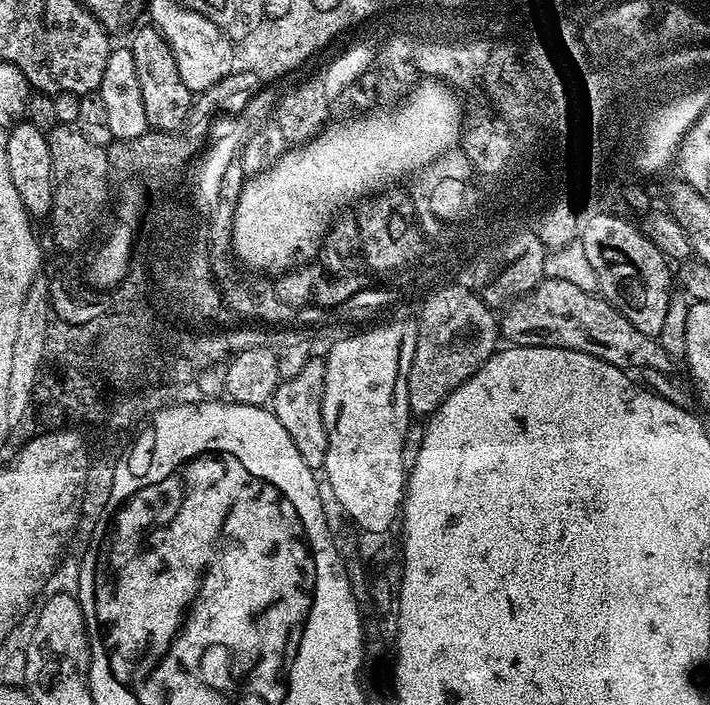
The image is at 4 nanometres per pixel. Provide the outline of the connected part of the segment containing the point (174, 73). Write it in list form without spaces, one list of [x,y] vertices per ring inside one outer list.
[[[155,26],[137,27],[136,37],[130,41],[134,62],[138,66],[138,82],[142,86],[142,102],[146,102],[148,123],[153,129],[174,131],[183,129],[187,118],[193,115],[194,93],[187,88],[179,74],[178,62],[167,38]]]

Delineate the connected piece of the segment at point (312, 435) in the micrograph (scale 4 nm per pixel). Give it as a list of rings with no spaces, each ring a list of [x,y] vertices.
[[[313,358],[294,374],[294,378],[281,380],[270,401],[270,410],[282,422],[286,434],[290,434],[290,442],[294,442],[298,454],[302,454],[302,462],[314,470],[323,469],[328,449],[328,435],[322,418],[322,398],[326,386],[326,366],[324,360]]]

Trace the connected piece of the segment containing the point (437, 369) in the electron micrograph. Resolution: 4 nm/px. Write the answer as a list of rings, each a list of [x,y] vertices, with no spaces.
[[[446,286],[446,290],[428,300],[427,311],[424,314],[423,327],[416,329],[416,349],[408,375],[408,406],[413,413],[423,418],[431,417],[444,399],[462,382],[466,382],[484,363],[497,351],[498,316],[488,307],[474,291]]]

